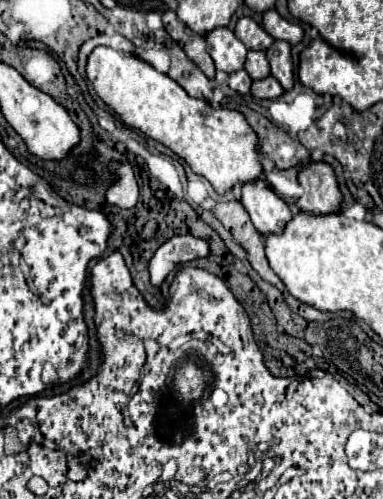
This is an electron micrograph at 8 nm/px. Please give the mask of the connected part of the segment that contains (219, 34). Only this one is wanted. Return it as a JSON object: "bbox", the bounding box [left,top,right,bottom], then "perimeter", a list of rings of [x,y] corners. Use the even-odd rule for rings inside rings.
{"bbox":[205,27,247,73],"perimeter":[[[217,27],[209,35],[205,35],[205,39],[207,39],[207,53],[215,61],[217,71],[233,73],[243,67],[247,47],[235,37],[231,29]]]}

